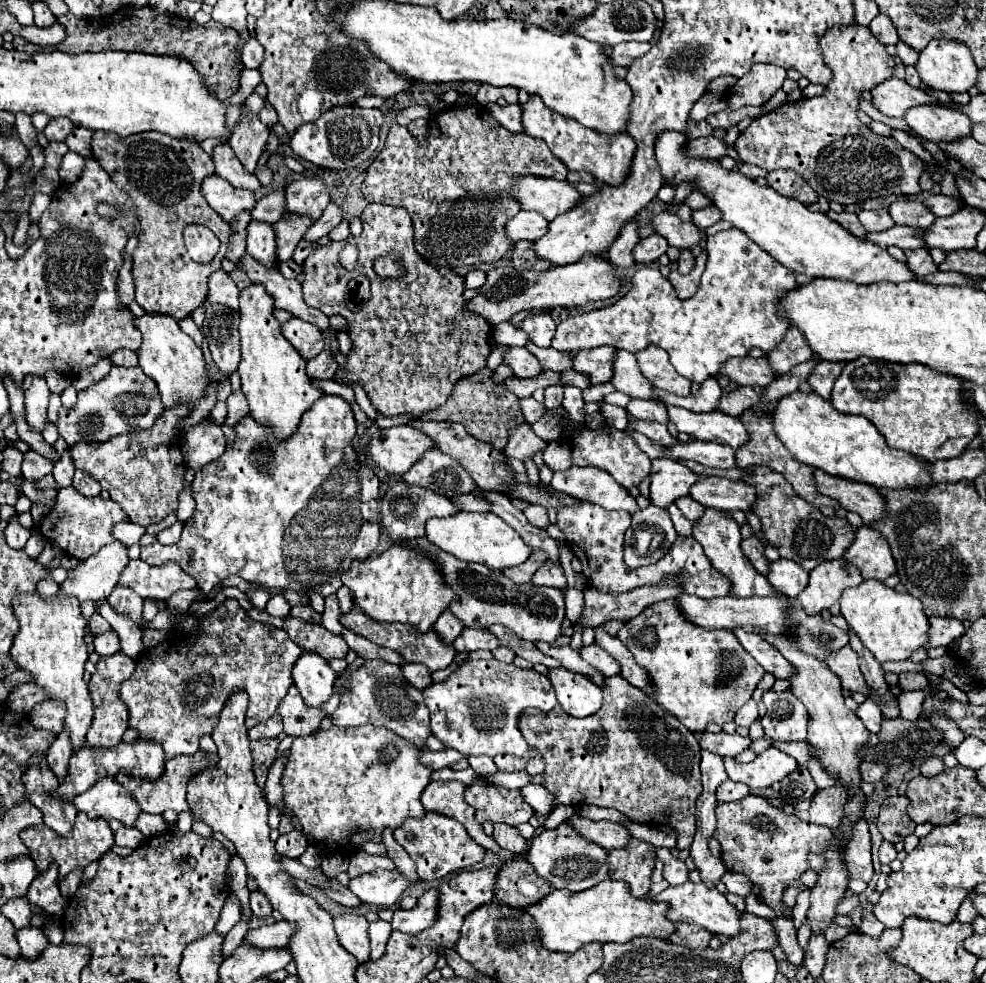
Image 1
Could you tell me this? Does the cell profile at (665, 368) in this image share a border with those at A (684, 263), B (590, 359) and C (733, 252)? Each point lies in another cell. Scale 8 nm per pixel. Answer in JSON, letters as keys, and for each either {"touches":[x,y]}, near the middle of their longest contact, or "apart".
{"A":"apart","B":"apart","C":{"touches":[668,359]}}

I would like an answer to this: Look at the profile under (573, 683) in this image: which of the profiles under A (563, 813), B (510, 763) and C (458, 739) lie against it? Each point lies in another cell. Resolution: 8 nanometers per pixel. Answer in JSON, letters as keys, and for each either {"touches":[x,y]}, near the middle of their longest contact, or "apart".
{"A":"apart","B":"apart","C":{"touches":[552,688]}}

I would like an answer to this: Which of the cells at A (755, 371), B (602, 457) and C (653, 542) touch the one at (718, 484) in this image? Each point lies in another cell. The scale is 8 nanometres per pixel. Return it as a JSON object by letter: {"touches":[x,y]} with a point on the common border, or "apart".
{"A":"apart","B":"apart","C":"apart"}

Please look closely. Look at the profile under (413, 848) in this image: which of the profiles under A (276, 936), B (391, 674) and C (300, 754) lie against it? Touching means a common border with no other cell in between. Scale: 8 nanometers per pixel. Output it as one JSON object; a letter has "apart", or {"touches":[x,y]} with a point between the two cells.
{"A":"apart","B":"apart","C":{"touches":[410,818]}}

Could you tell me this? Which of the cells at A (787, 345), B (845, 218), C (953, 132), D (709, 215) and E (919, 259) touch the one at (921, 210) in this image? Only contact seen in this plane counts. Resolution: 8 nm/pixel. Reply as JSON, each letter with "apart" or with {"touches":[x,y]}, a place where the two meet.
{"A":"apart","B":"apart","C":"apart","D":"apart","E":"apart"}

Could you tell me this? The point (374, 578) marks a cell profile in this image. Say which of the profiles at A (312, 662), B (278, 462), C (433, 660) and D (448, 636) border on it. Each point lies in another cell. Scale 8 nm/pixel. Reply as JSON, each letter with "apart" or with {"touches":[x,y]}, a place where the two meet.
{"A":"apart","B":{"touches":[350,566]},"C":{"touches":[391,622]},"D":{"touches":[438,617]}}

